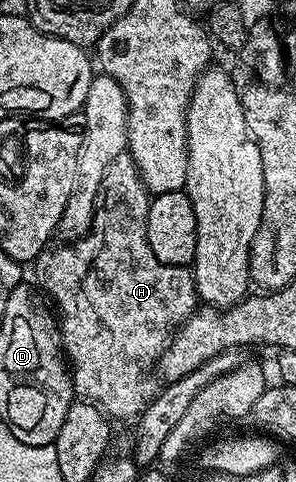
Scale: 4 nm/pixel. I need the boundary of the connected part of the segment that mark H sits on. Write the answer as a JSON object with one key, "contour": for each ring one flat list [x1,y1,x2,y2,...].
{"contour":[[128,151,119,154,103,174,89,231,76,242,62,243,58,252,46,251,39,260,40,287,46,297,57,299,61,342,66,357,71,361,74,393,81,395,82,392,86,401,96,404,114,421,132,421,140,417,157,397,159,384,155,379,155,369,174,332,193,315,199,304,192,271,180,264,159,262,159,258,155,258,155,250,151,250,151,242,147,242,150,199,151,193,141,180,132,156]]}

